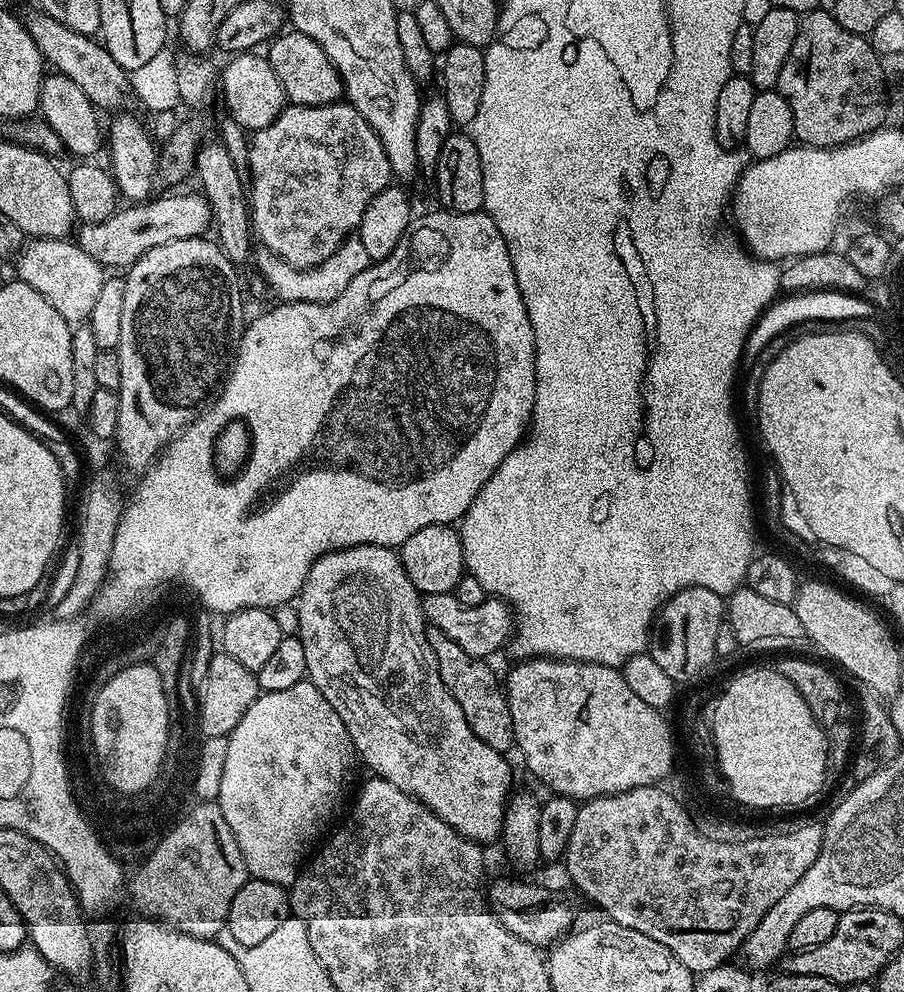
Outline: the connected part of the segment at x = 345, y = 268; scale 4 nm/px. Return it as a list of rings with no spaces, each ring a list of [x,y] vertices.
[[[356,234],[347,236],[342,246],[338,246],[338,250],[330,254],[330,258],[326,258],[321,264],[315,264],[312,268],[290,266],[285,260],[267,250],[257,251],[254,256],[257,270],[264,275],[265,282],[272,287],[273,294],[280,296],[276,298],[284,302],[294,300],[324,304],[327,300],[336,300],[338,294],[342,294],[342,290],[346,290],[346,286],[350,286],[350,282],[354,282],[354,278],[358,278],[358,274],[362,274],[362,270],[366,270],[371,263],[373,263],[372,259],[366,254],[366,249]]]

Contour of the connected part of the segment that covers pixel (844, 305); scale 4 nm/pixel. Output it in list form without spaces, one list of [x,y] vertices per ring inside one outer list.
[[[825,290],[822,292],[798,292],[785,295],[768,305],[763,312],[759,313],[756,324],[752,327],[752,333],[744,343],[743,363],[752,364],[764,352],[764,347],[771,342],[775,336],[783,334],[787,328],[795,324],[812,324],[808,326],[839,326],[844,330],[852,330],[857,327],[859,320],[868,322],[873,319],[874,308],[871,308],[860,294],[849,294],[847,292],[834,292]]]

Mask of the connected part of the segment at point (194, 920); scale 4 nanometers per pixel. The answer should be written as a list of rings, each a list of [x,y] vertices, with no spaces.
[[[219,803],[213,807],[201,807],[192,811],[192,816],[188,818],[183,824],[167,837],[164,844],[161,844],[160,850],[156,856],[153,856],[152,863],[140,873],[136,879],[136,885],[133,891],[135,892],[136,904],[140,905],[145,912],[150,912],[154,918],[162,918],[162,922],[168,927],[174,929],[176,932],[181,932],[187,936],[197,936],[200,940],[211,940],[226,927],[228,922],[228,915],[230,914],[230,902],[234,902],[234,894],[238,894],[238,890],[242,890],[242,886],[249,879],[248,867],[242,858],[242,850],[238,850],[238,842],[234,838],[234,834],[230,830],[230,826],[226,826],[226,818],[222,814]]]

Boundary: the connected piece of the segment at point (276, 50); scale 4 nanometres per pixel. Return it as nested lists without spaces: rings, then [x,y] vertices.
[[[295,30],[281,31],[267,45],[266,55],[270,66],[274,66],[274,74],[278,74],[278,82],[282,82],[285,97],[291,103],[302,106],[322,106],[335,104],[344,96],[344,83],[330,58],[326,58],[326,50],[314,42],[314,38],[306,38],[306,34]]]

